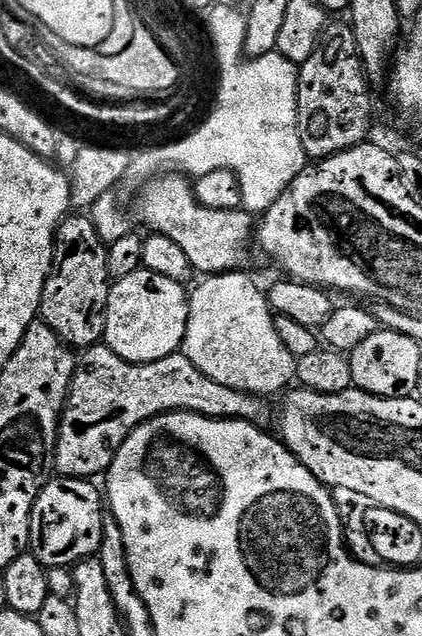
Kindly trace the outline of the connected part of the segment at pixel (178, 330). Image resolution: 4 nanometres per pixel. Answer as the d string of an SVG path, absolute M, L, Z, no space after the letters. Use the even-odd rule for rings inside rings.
M144 268L116 279L109 287L104 345L128 362L154 362L178 353L189 319L189 294L185 289L182 283Z

